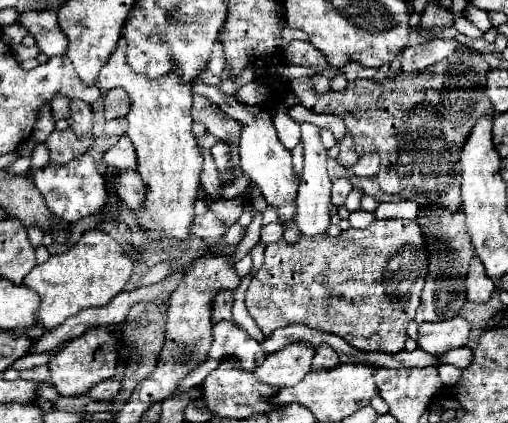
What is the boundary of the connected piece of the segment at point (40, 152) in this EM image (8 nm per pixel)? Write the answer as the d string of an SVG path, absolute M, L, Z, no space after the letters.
M37 144L35 150L33 150L33 156L31 156L31 170L29 170L27 178L33 178L35 170L39 170L39 168L43 168L47 164L49 164L49 150L47 150L45 144Z

